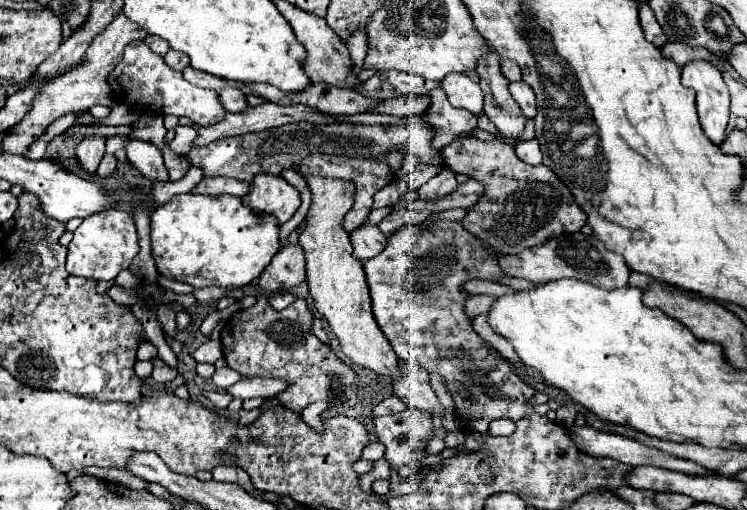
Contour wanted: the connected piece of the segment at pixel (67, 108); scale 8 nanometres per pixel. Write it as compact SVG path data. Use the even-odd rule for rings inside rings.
M120 13L88 47L88 53L84 55L82 63L78 63L72 71L56 77L54 81L50 81L46 87L40 89L40 95L36 95L32 109L28 111L28 115L12 127L12 133L4 139L4 151L8 153L16 153L16 155L26 155L26 149L32 141L36 141L36 137L40 137L46 127L60 119L62 115L70 113L70 111L86 111L92 105L114 105L110 87L106 83L108 73L122 61L124 55L124 47L126 43L132 43L136 39L144 39L148 33L140 31L140 27L136 27L136 23L132 23L124 13Z

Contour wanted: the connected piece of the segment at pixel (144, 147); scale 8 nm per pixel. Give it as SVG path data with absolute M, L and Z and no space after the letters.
M130 139L126 145L126 155L130 163L148 179L168 181L168 171L162 161L162 151L150 141Z

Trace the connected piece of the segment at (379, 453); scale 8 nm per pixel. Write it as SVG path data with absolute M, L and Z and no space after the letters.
M372 441L372 443L368 443L368 445L364 447L364 451L362 451L360 457L366 459L366 461L378 461L378 459L384 457L384 449L382 449L376 441Z

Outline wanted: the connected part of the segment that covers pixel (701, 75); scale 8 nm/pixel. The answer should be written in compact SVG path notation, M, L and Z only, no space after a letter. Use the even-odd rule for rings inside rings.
M692 61L682 67L682 85L696 91L700 125L712 143L720 145L730 115L730 93L722 73L706 61Z

